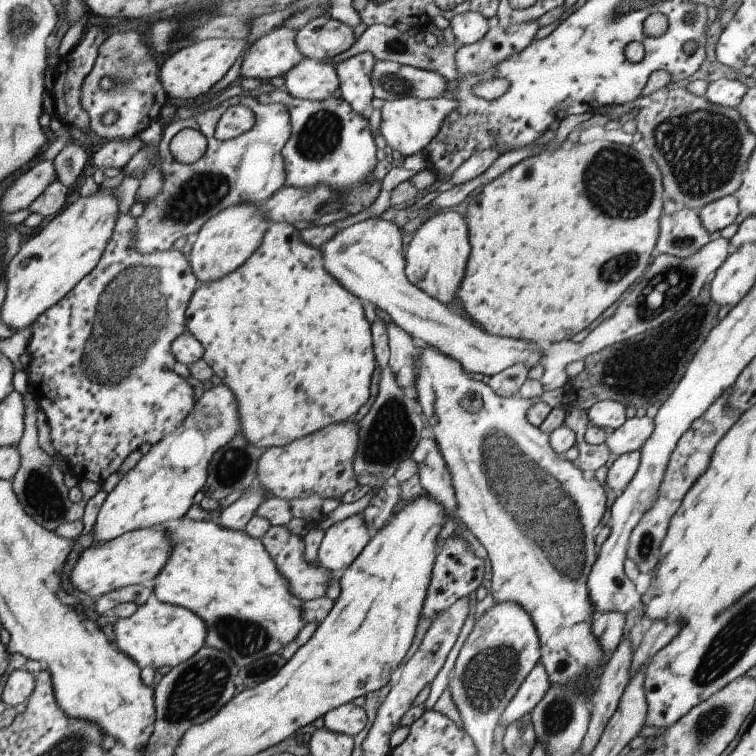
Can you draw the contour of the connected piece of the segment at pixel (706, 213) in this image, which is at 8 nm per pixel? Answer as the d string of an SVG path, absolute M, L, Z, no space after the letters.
M731 194L702 206L697 213L701 226L710 233L720 231L731 224L737 211L737 200Z

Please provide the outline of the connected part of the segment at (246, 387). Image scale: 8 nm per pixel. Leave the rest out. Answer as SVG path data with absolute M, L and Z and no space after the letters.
M287 222L270 223L255 252L244 260L239 268L235 268L233 272L229 272L213 282L198 283L185 309L185 328L203 346L201 359L211 368L221 384L233 393L235 402L237 402L240 432L251 446L263 450L269 447L287 446L293 440L303 438L311 432L317 432L329 424L352 419L357 410L367 402L371 374L376 367L376 362L372 352L370 324L363 316L360 299L353 296L351 292L347 292L345 288L341 288L337 284L337 280L325 272L319 248L305 244L300 238L299 230Z

